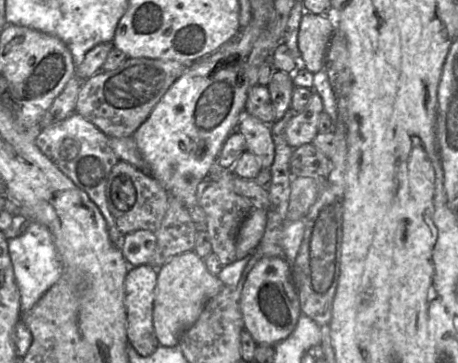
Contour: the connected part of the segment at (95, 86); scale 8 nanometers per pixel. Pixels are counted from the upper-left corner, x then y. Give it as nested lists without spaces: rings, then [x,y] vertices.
[[[127,57],[115,70],[99,71],[83,81],[76,98],[75,112],[108,138],[132,136],[189,66],[190,63],[171,60]]]

